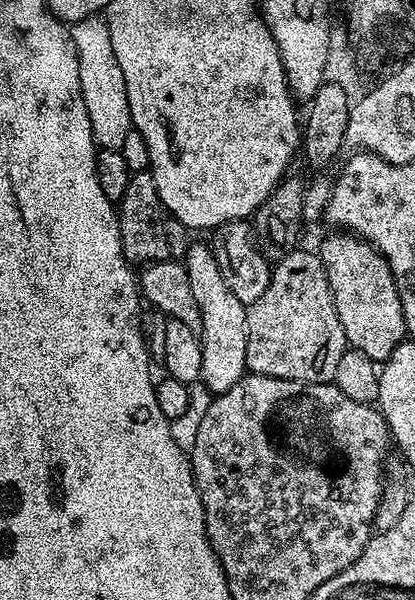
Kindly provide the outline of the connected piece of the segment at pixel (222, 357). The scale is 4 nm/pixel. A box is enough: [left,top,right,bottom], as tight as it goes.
[184,243,247,395]

